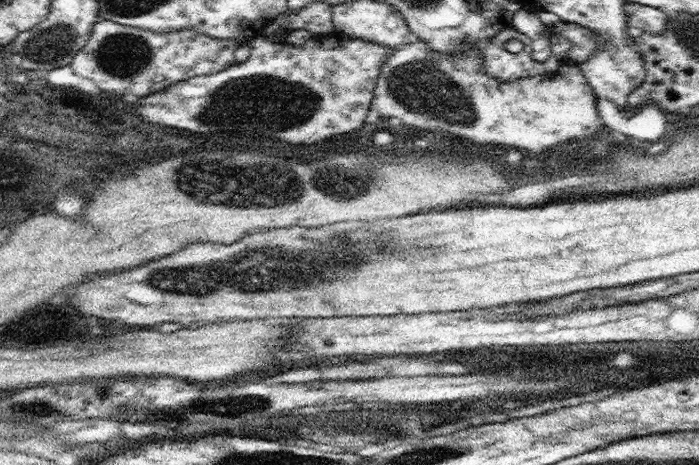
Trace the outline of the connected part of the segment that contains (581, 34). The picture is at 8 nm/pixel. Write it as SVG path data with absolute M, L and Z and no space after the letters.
M540 11L537 15L546 25L547 31L562 35L573 42L569 52L570 62L580 64L589 60L590 55L599 48L599 40L589 28L580 26L578 23L562 20L552 12Z

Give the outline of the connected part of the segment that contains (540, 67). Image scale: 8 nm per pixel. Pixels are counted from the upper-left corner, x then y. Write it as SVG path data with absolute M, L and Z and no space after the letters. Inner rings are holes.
M512 24L482 46L485 71L499 81L544 74L544 62L534 60L531 40L518 32ZM513 43L520 43L523 49L516 53L511 49Z

